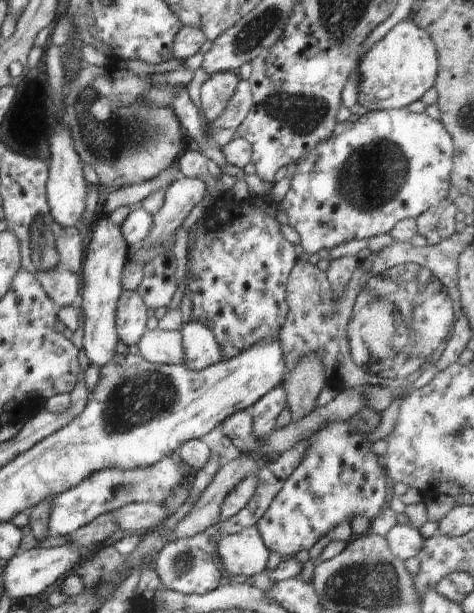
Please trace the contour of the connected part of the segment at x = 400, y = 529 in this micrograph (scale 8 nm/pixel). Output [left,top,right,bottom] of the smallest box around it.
[386,523,425,562]

